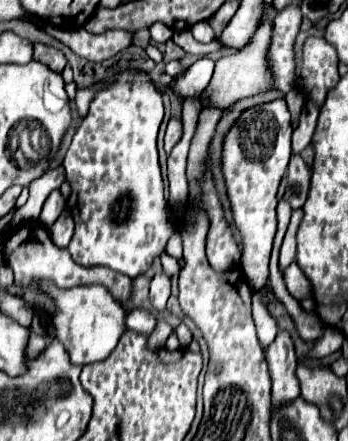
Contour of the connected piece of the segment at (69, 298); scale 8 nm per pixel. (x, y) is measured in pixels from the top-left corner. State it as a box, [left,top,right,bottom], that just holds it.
[49,286,125,366]

